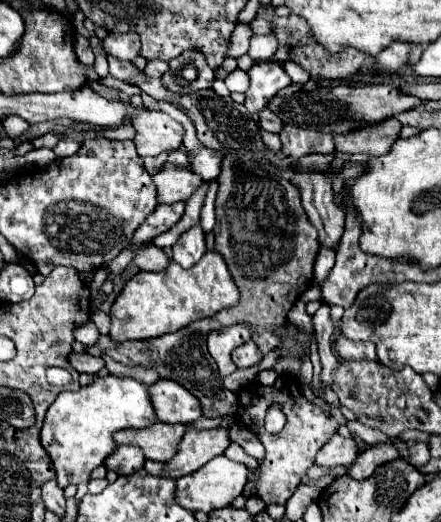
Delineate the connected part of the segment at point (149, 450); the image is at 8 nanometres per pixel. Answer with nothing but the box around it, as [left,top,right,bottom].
[113,422,185,462]

